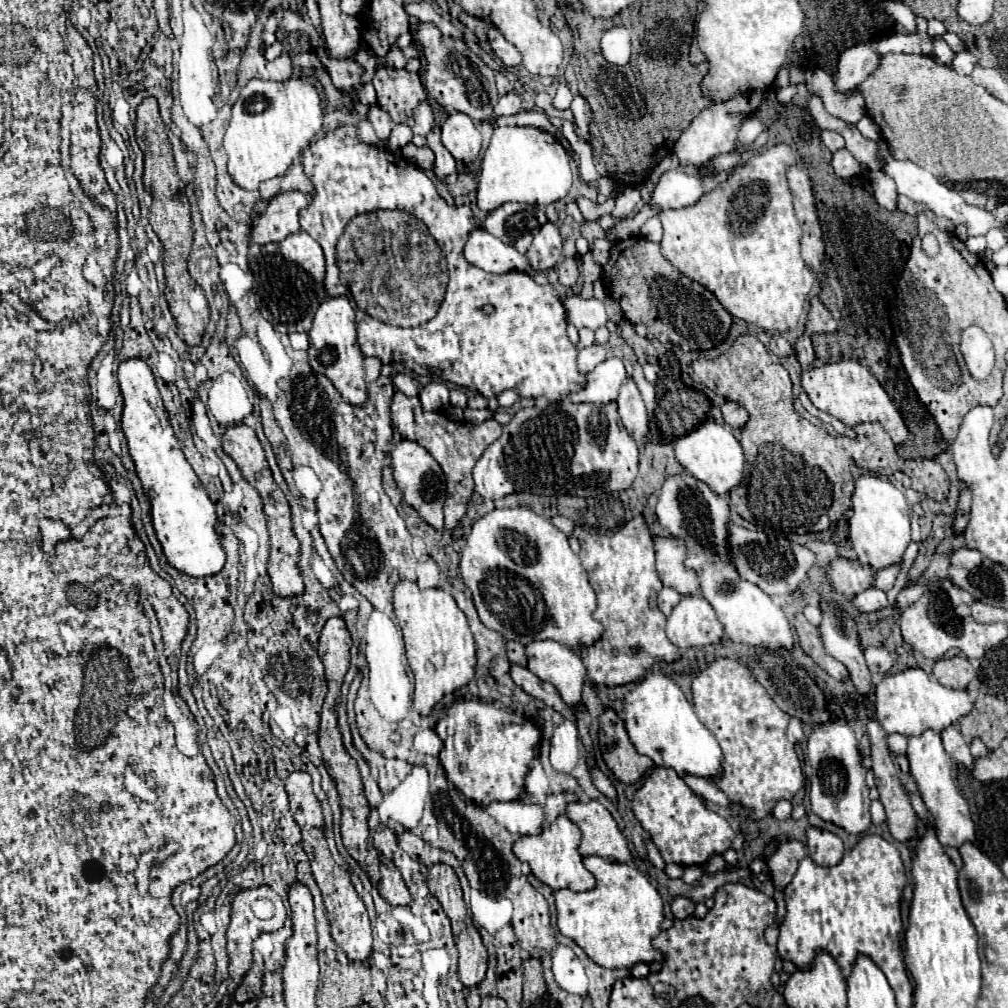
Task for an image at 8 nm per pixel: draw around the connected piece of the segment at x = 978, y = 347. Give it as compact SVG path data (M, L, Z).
M979 327L965 329L965 333L961 335L961 351L971 375L977 379L985 379L991 369L991 349L987 349L985 331Z

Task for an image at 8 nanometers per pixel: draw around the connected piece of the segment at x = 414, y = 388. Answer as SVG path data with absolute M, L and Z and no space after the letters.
M397 373L392 382L398 391L408 397L418 396L423 388L414 377L404 373Z

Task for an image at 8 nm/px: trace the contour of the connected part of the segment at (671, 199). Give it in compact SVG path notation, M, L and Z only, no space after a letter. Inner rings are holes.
M667 171L661 175L651 203L657 209L679 209L685 205L695 205L705 195L703 181L699 177Z

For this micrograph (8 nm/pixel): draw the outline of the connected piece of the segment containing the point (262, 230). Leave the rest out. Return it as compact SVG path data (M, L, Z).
M285 191L275 195L267 209L255 219L251 229L251 241L257 245L267 245L271 241L279 243L287 235L297 233L299 227L299 211L307 207L309 201L301 191Z

